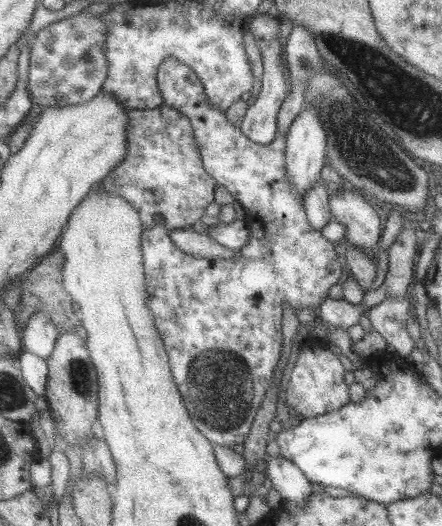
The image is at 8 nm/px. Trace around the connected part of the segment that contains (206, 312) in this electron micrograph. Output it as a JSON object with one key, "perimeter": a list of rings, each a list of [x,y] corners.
{"perimeter":[[[168,57],[164,59],[157,68],[154,86],[158,88],[161,97],[161,103],[168,105],[170,108],[180,111],[190,122],[194,139],[198,143],[199,153],[201,156],[203,169],[209,177],[215,180],[217,185],[223,186],[234,200],[237,200],[244,210],[244,222],[249,228],[249,237],[247,241],[239,247],[232,255],[232,258],[194,258],[192,255],[179,251],[168,236],[162,224],[155,224],[153,227],[145,228],[141,232],[141,251],[142,264],[145,276],[146,304],[153,316],[153,325],[155,331],[163,343],[163,349],[167,353],[169,371],[171,379],[175,383],[175,387],[181,395],[181,399],[185,405],[187,413],[193,422],[193,425],[209,440],[212,444],[232,447],[235,444],[243,443],[245,435],[249,433],[253,418],[263,400],[263,395],[269,383],[272,381],[276,364],[282,354],[282,334],[280,331],[281,311],[283,311],[283,303],[288,303],[293,307],[294,311],[300,311],[304,307],[319,306],[320,303],[328,297],[329,288],[339,283],[346,273],[344,267],[337,262],[337,254],[333,250],[333,245],[327,239],[321,236],[320,231],[316,230],[306,218],[302,197],[294,185],[288,180],[285,169],[285,146],[286,137],[276,135],[269,143],[258,144],[244,140],[240,127],[229,125],[225,119],[223,111],[219,111],[214,105],[207,103],[201,82],[198,80],[196,73],[185,64]]]}

